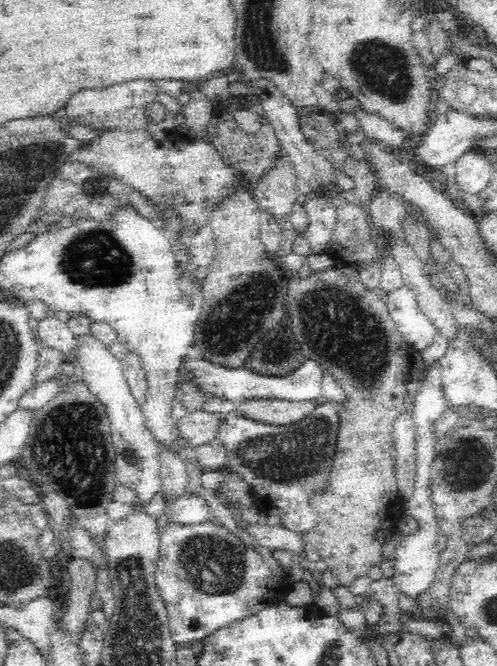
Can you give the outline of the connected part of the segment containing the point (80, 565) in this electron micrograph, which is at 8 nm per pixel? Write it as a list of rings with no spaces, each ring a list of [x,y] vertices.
[[[74,557],[62,565],[71,576],[69,582],[68,602],[64,616],[60,618],[62,627],[68,629],[70,634],[79,639],[79,636],[90,621],[90,596],[98,591],[96,578],[100,572],[100,565],[94,559]]]

